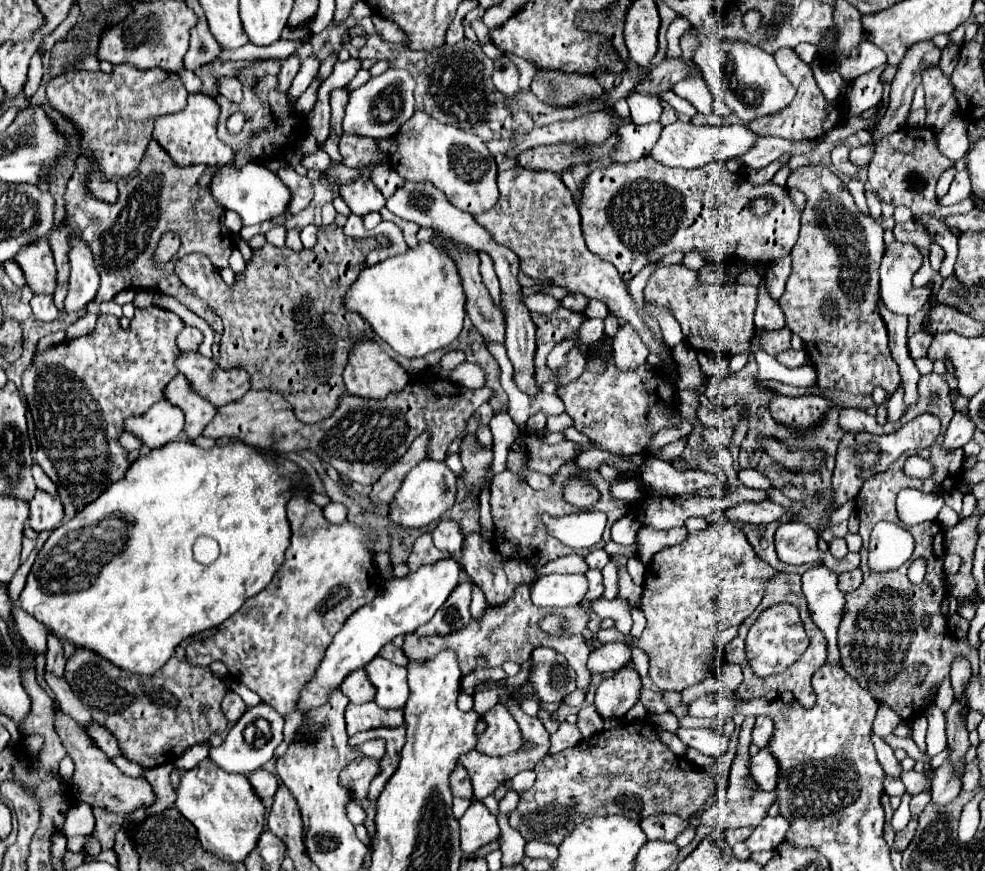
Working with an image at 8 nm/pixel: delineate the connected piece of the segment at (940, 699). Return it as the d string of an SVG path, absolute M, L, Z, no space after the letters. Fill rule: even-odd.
M948 676L941 684L936 699L935 704L940 707L940 703L952 703L952 693L954 693L953 688L951 686L950 677Z

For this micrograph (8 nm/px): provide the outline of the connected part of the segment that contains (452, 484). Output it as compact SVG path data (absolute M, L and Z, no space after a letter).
M423 460L409 472L409 476L403 480L403 486L395 494L393 502L389 504L389 518L399 528L425 528L439 520L453 504L457 496L457 474L445 464L437 460Z

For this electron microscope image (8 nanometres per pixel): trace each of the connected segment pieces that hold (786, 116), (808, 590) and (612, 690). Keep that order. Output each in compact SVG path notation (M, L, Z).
M781 48L775 52L775 62L779 70L791 80L797 94L789 106L773 116L761 116L761 120L751 120L749 128L761 136L781 136L787 140L801 140L801 138L821 138L825 136L841 118L835 116L835 108L825 100L823 92L819 90L811 68L790 48Z
M825 564L811 566L803 574L803 594L807 598L813 622L827 638L827 663L836 665L840 661L837 626L841 620L841 610L845 606L845 594L837 588L837 574L831 572Z
M633 664L621 668L613 678L601 682L595 694L595 708L603 720L623 718L627 710L639 700L641 680Z

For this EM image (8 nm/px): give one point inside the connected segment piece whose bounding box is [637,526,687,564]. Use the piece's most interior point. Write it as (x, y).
(650, 541)

